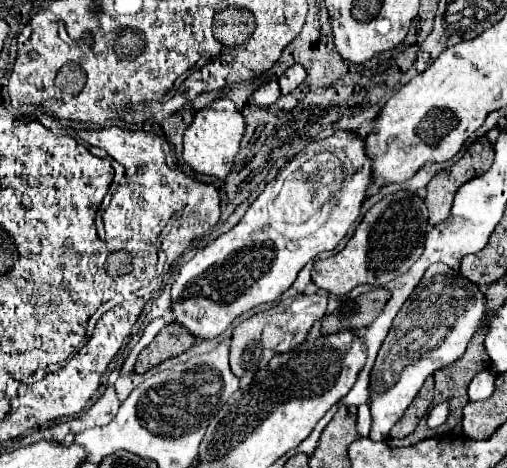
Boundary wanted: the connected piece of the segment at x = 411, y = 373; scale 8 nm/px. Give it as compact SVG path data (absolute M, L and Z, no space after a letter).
M433 264L421 278L419 286L413 290L411 298L403 304L403 310L395 316L395 322L377 354L375 368L371 372L371 416L373 426L369 438L375 442L387 440L391 426L403 416L403 412L409 408L417 392L421 390L427 376L431 376L435 370L455 362L469 344L471 336L479 328L479 324L485 318L485 298L479 286L471 284L467 278L463 278L459 272L451 270L445 264Z

